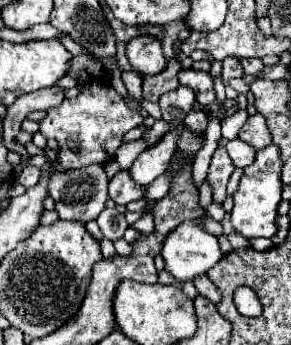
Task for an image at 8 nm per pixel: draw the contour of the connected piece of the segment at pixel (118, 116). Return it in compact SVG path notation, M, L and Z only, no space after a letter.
M76 56L72 58L68 72L78 78L78 86L82 88L82 92L76 98L66 98L62 106L50 108L40 120L40 132L46 138L54 138L58 142L60 164L66 170L86 168L90 164L106 164L114 158L118 146L122 144L122 136L128 130L140 126L144 118L138 110L130 110L120 94L116 94L110 84L110 76L102 68L100 60Z

